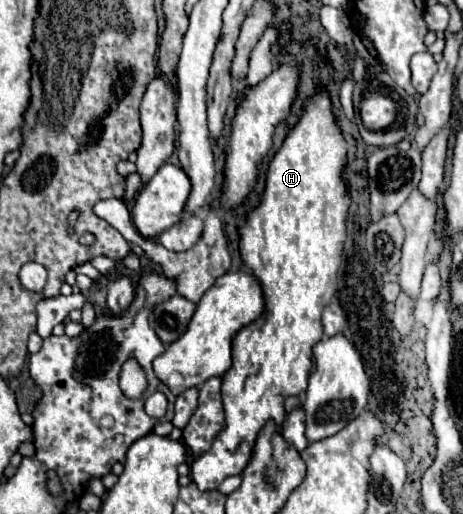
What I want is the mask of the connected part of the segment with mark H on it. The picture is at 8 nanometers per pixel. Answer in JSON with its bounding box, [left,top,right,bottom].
[192,92,350,490]

